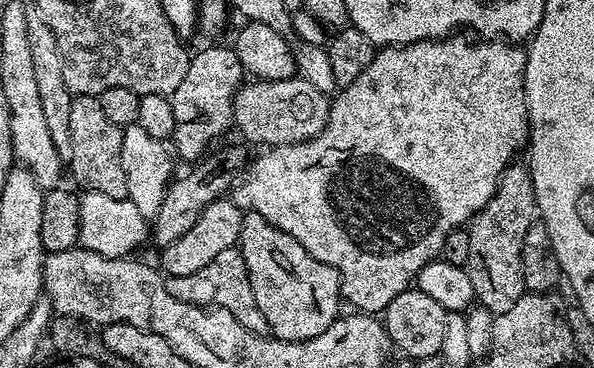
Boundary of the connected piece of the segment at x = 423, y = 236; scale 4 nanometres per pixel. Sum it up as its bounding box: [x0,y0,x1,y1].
[233,34,529,314]

